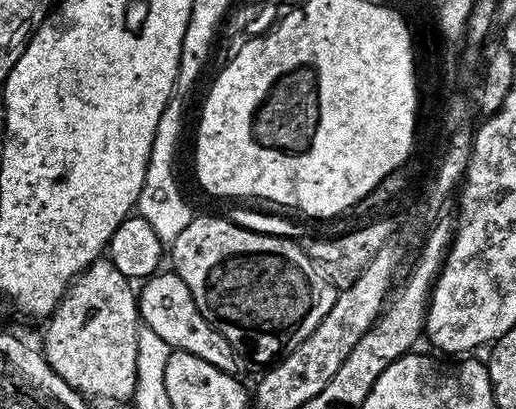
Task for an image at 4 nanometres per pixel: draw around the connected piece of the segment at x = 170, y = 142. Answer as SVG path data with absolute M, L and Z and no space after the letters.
M172 99L157 123L157 131L145 171L145 183L141 187L137 206L138 216L143 217L145 223L150 223L153 231L157 231L157 235L165 243L175 241L177 235L181 235L181 231L189 227L193 216L191 205L183 198L183 193L179 190L179 181L175 178L175 148L179 145L179 132L182 129L183 105L179 99Z

